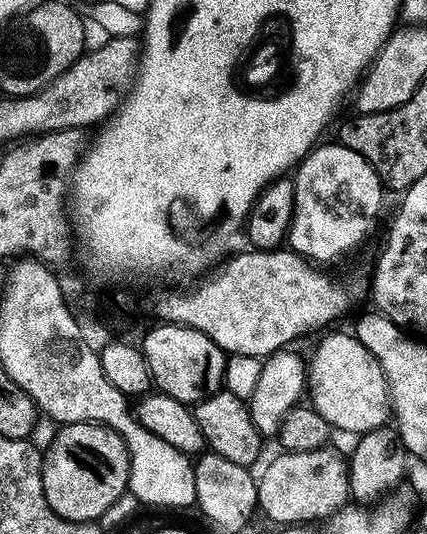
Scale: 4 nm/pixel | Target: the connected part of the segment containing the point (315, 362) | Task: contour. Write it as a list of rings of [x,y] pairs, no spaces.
[[[328,332],[326,334],[328,337],[316,347],[311,361],[309,357],[309,401],[311,397],[312,403],[310,402],[310,404],[313,406],[314,412],[319,413],[321,419],[325,419],[335,431],[344,429],[347,433],[362,435],[374,429],[384,428],[388,424],[393,410],[391,392],[387,390],[387,380],[381,371],[381,363],[377,363],[373,354],[350,332],[330,333]]]

